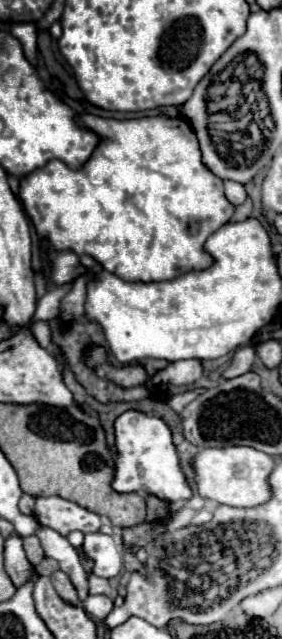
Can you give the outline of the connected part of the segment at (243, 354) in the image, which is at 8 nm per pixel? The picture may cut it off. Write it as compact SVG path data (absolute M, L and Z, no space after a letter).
M245 345L245 347L239 347L235 353L233 353L233 359L231 359L231 365L223 371L221 379L233 379L233 377L239 377L243 373L247 373L253 365L253 359L255 359L255 345Z

